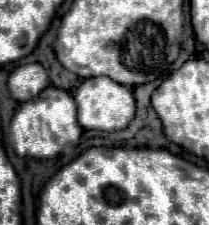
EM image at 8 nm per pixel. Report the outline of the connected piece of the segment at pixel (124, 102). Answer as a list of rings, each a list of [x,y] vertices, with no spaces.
[[[98,76],[98,78],[88,78],[80,84],[76,96],[78,104],[78,122],[86,130],[104,130],[104,132],[114,132],[126,128],[136,112],[136,100],[132,88],[126,88],[108,76]]]

